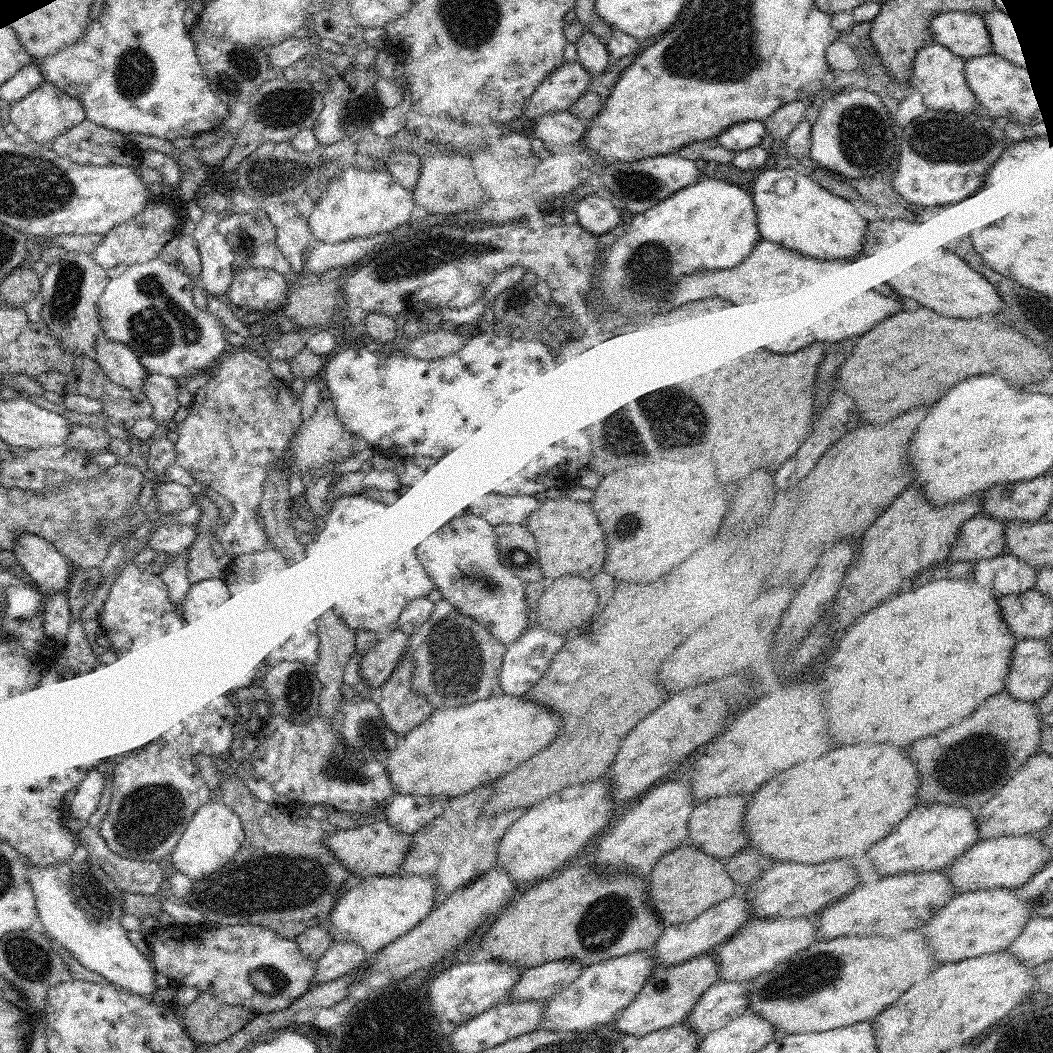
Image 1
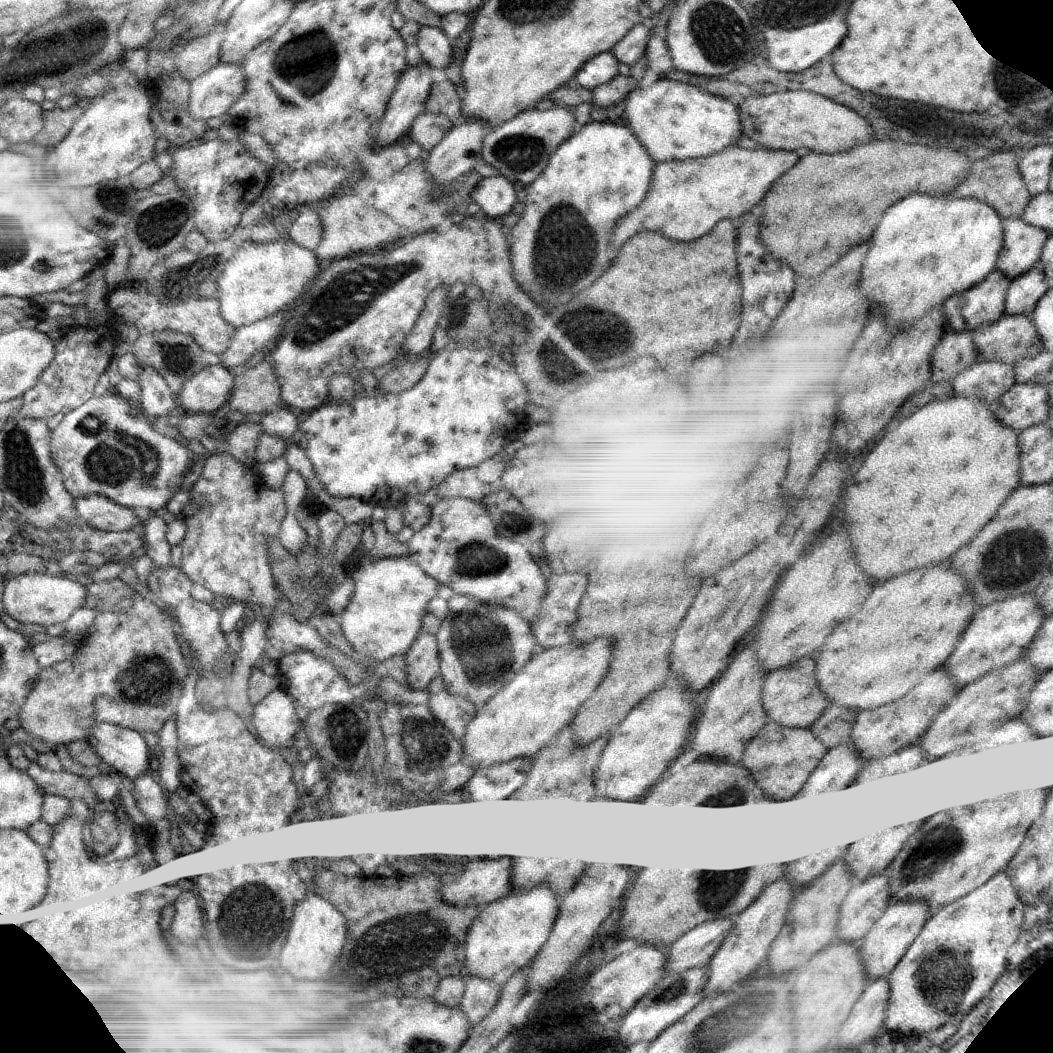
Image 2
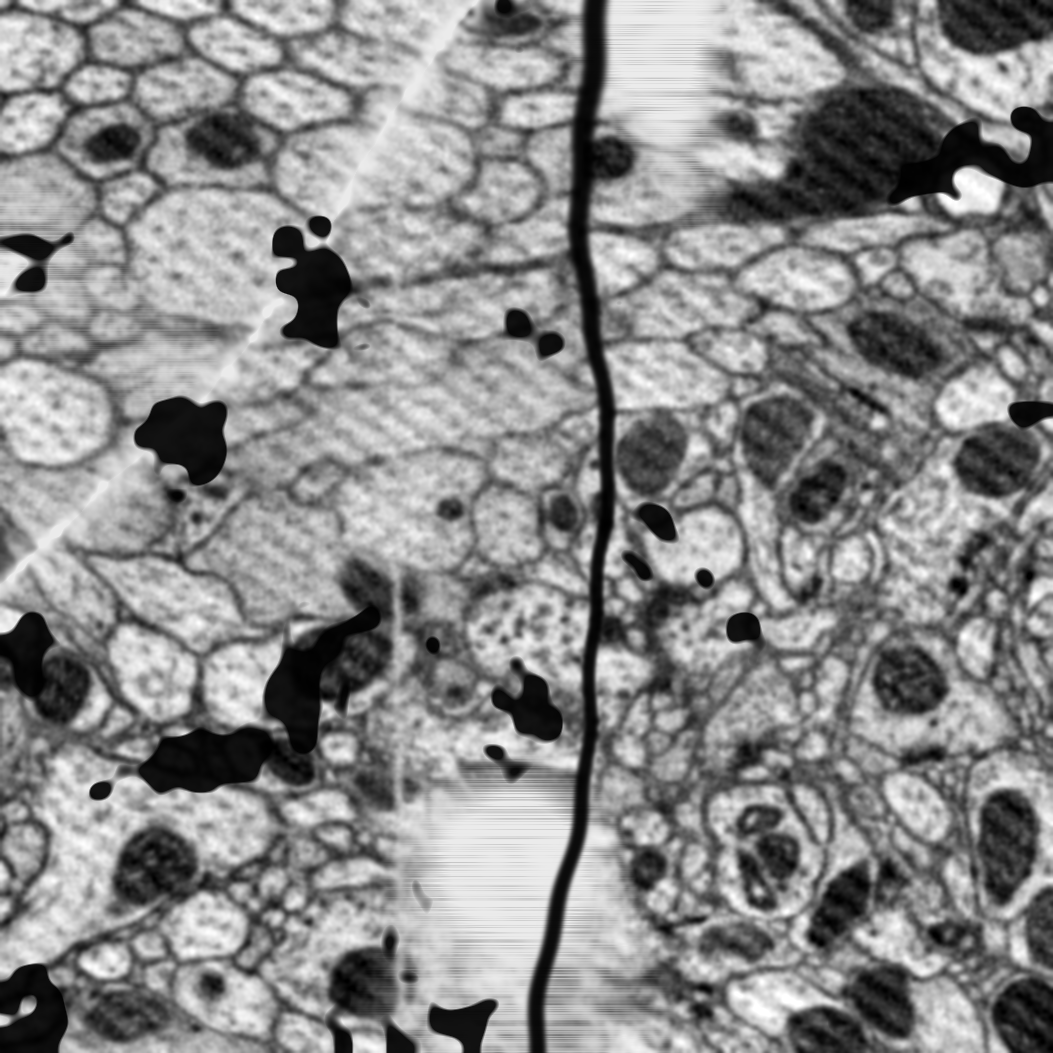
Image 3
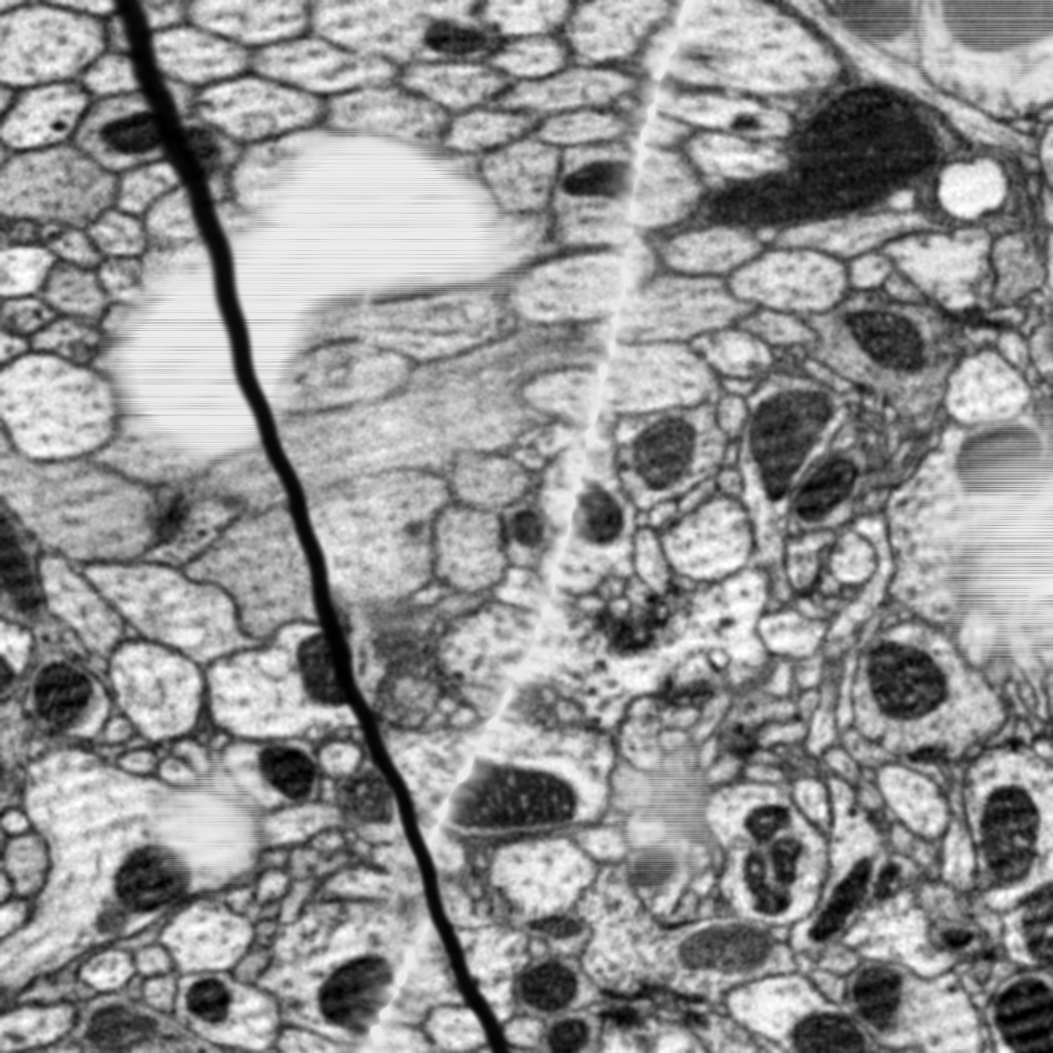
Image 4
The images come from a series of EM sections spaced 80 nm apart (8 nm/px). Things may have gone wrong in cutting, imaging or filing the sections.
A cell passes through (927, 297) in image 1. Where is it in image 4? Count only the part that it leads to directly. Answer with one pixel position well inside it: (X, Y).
(69, 597)

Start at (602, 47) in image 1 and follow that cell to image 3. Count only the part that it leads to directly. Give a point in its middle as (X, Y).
(269, 888)

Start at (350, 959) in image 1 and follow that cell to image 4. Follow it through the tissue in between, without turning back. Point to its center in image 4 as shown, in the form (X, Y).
(872, 270)

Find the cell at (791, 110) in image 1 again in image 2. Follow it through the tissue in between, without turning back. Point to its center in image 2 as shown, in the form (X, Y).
(628, 49)

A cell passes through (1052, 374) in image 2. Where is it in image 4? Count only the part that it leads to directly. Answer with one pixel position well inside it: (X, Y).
(71, 245)

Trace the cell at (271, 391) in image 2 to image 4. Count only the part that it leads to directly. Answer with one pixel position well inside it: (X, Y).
(632, 789)

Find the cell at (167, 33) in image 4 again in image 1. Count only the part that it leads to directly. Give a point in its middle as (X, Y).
(1003, 862)

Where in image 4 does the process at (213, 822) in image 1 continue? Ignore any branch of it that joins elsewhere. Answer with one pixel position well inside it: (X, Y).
(984, 390)

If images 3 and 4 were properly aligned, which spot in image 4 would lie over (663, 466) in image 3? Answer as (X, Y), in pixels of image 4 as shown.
(670, 467)

